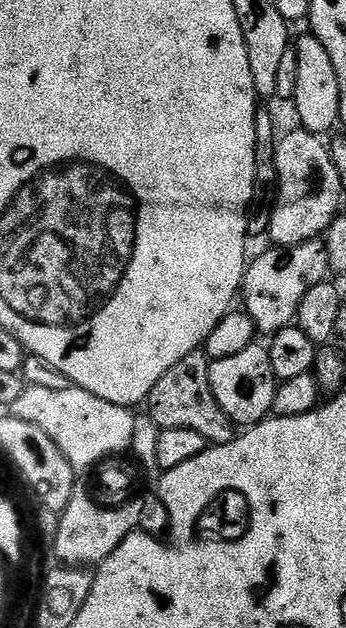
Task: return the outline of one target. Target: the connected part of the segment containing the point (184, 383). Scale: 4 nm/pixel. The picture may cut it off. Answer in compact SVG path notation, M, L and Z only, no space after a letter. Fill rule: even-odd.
M198 351L179 359L159 383L150 391L147 398L149 405L149 417L157 424L158 430L170 429L171 427L187 427L187 431L196 431L203 435L203 439L209 445L222 445L231 443L235 436L235 426L219 407L215 395L211 391L211 379L209 378L209 366L211 362L207 354Z

